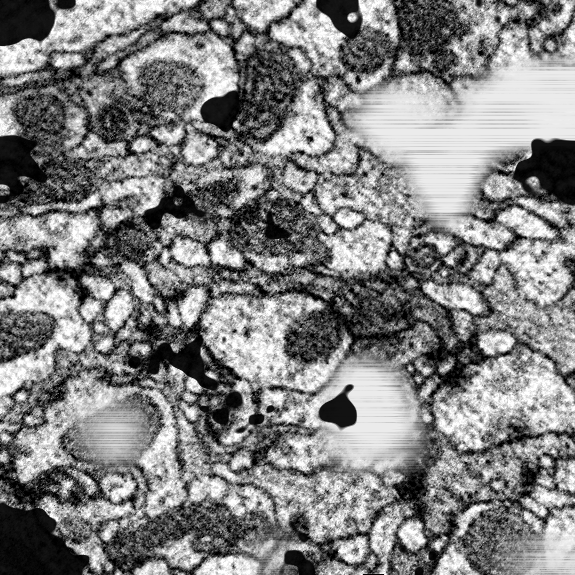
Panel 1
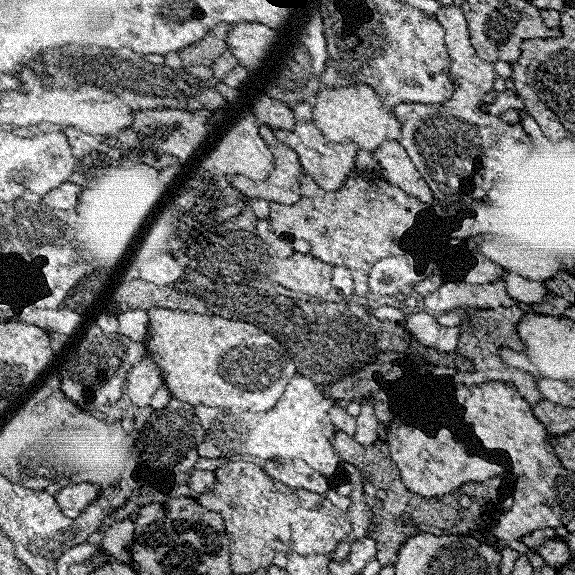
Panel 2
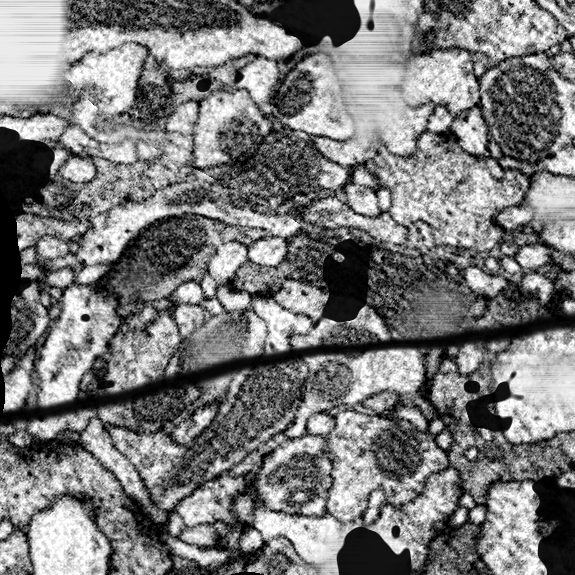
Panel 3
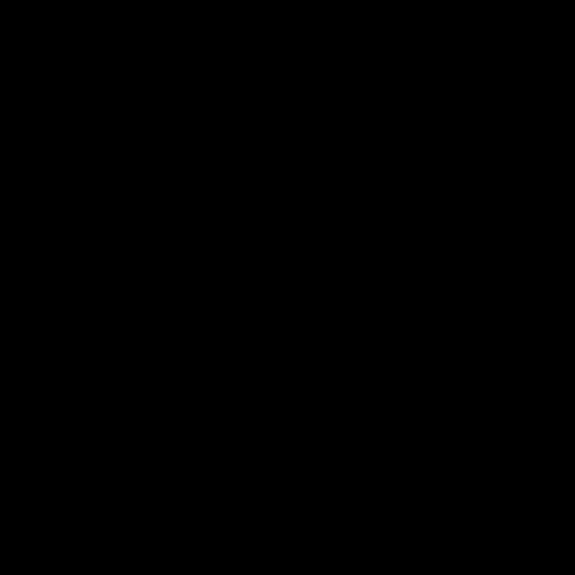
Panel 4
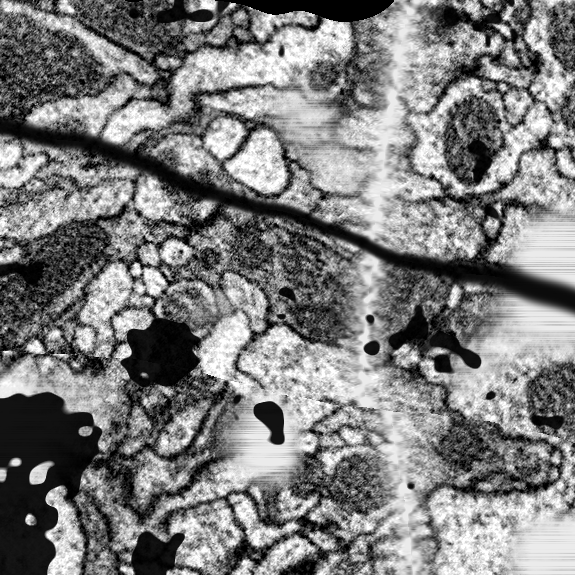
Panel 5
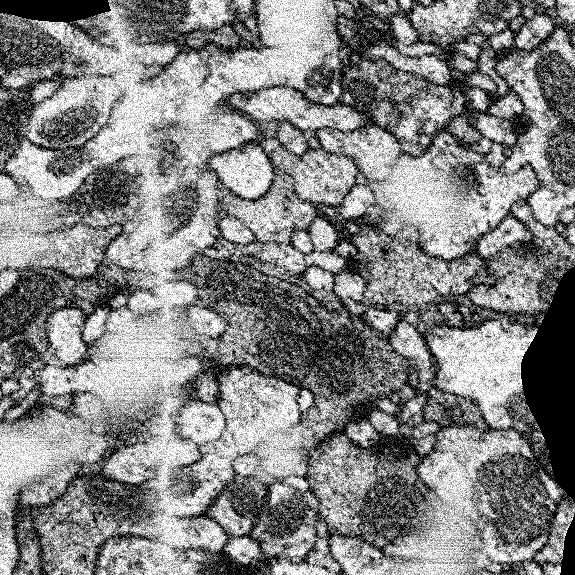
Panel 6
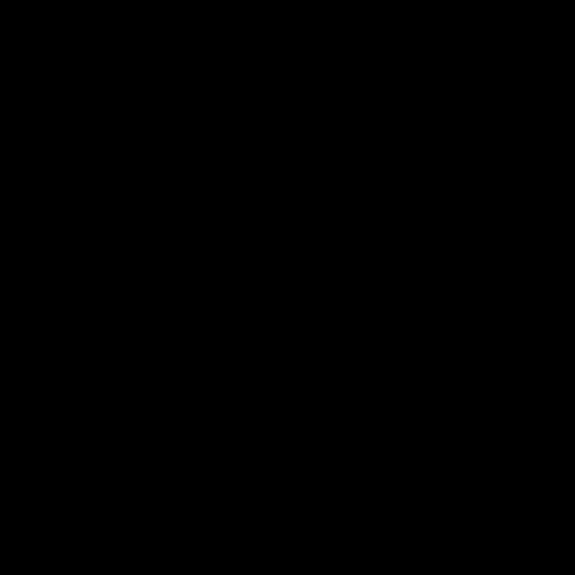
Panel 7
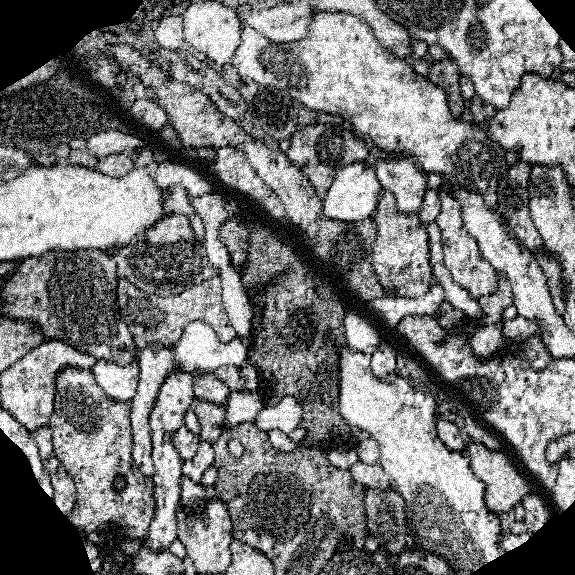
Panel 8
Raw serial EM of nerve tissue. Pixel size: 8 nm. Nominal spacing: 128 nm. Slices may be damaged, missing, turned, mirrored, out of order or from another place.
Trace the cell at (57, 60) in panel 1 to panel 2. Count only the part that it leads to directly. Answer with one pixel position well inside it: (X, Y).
(6, 82)

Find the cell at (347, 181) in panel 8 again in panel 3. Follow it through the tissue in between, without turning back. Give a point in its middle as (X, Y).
(311, 100)

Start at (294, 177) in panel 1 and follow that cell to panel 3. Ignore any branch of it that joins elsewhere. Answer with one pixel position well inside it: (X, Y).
(361, 177)

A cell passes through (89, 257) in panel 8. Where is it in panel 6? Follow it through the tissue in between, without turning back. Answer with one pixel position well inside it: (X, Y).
(95, 508)

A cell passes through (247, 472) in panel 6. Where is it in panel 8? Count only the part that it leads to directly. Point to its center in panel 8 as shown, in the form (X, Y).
(206, 387)

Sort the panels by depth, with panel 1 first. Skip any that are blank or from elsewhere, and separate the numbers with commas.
1, 2, 3, 5, 6, 8

